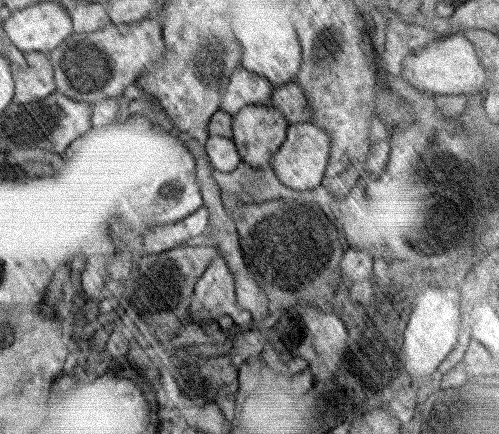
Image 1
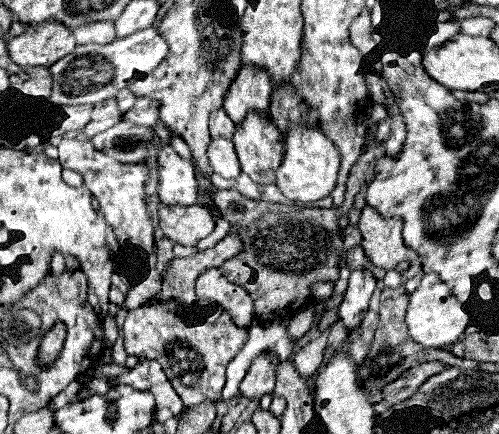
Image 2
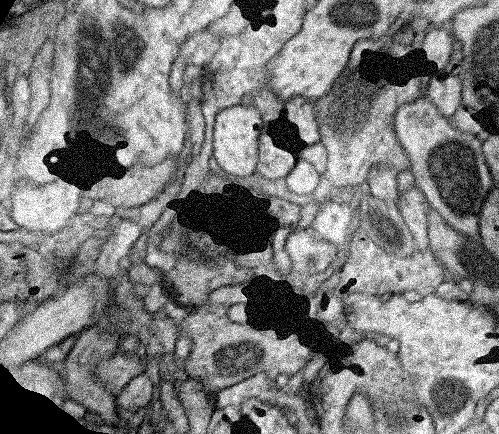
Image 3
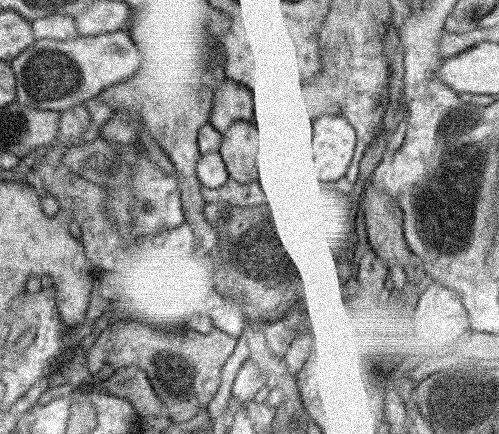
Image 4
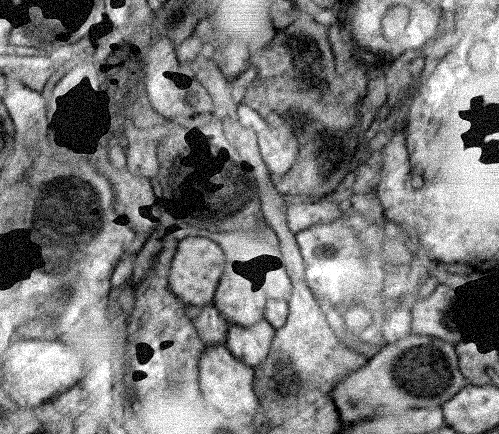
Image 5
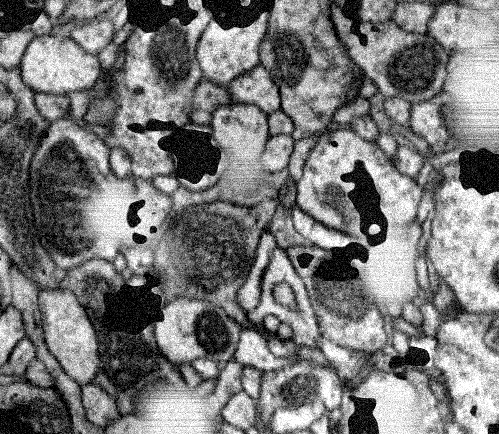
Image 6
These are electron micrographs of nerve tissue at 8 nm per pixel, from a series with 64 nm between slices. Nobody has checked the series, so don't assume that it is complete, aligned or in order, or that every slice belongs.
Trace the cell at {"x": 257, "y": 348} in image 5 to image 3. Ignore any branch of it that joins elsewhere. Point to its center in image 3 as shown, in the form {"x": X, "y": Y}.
{"x": 299, "y": 113}

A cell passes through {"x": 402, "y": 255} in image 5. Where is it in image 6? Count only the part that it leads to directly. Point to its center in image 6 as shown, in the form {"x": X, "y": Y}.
{"x": 387, "y": 142}

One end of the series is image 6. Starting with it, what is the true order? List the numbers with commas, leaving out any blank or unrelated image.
6, 1, 5, 4, 2, 3

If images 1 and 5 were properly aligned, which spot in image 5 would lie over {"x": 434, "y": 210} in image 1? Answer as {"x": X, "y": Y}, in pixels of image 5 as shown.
{"x": 67, "y": 219}

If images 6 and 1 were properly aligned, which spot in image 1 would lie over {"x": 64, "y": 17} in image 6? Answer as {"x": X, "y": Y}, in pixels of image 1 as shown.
{"x": 434, "y": 17}

